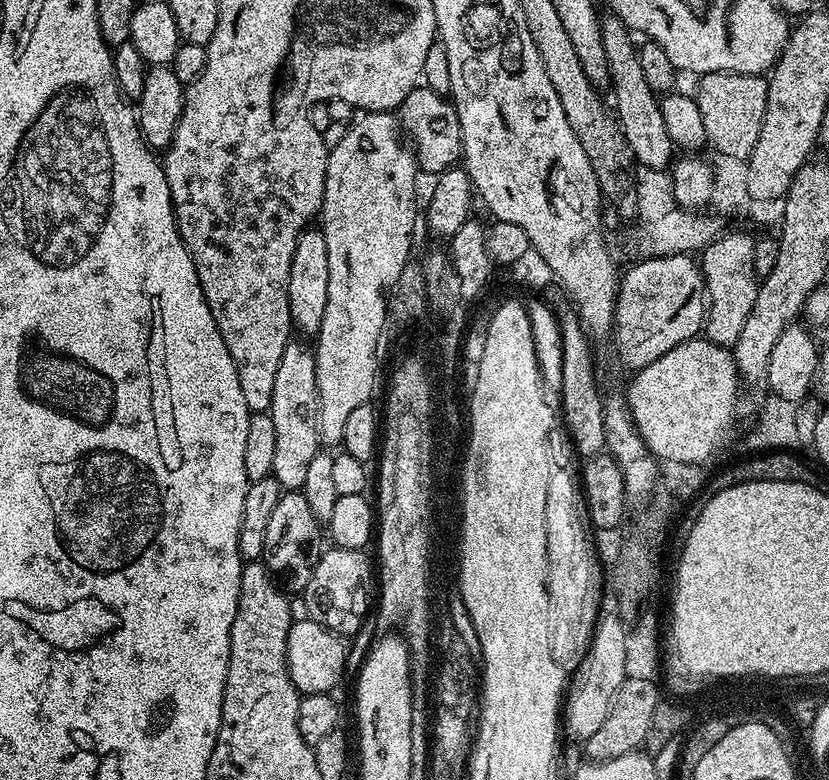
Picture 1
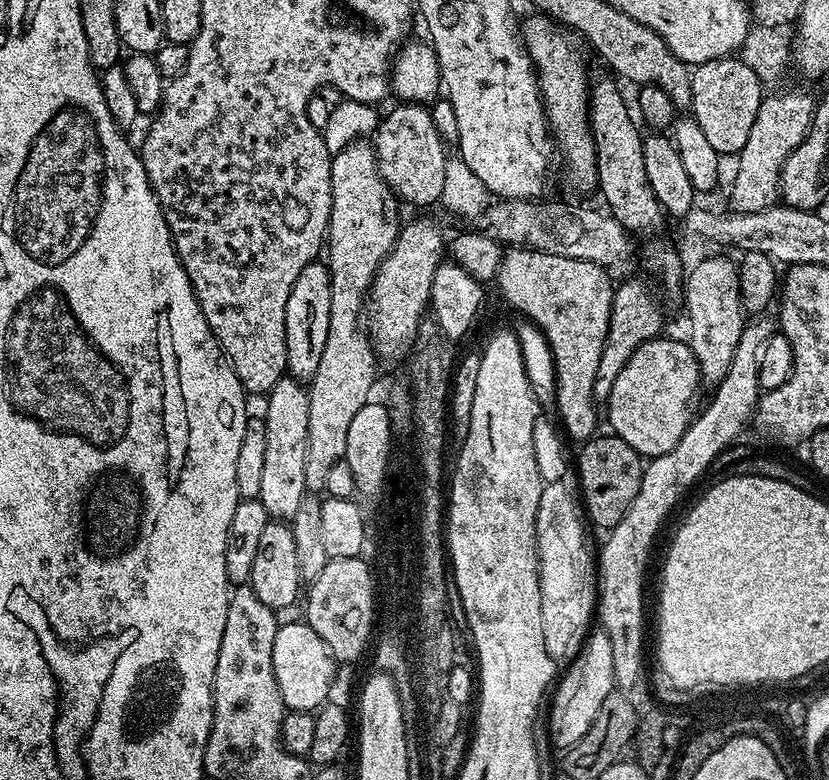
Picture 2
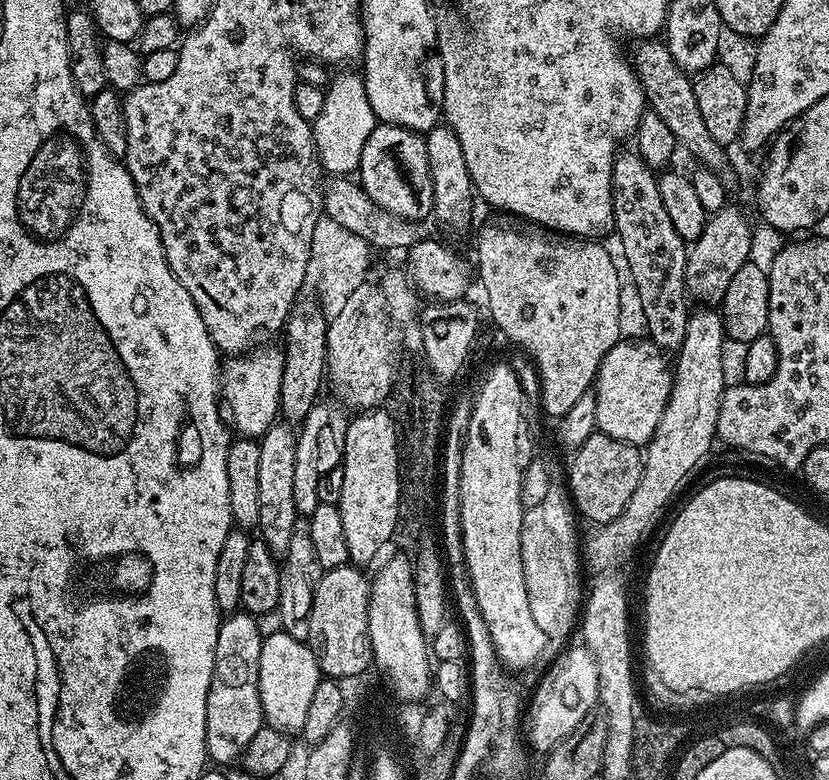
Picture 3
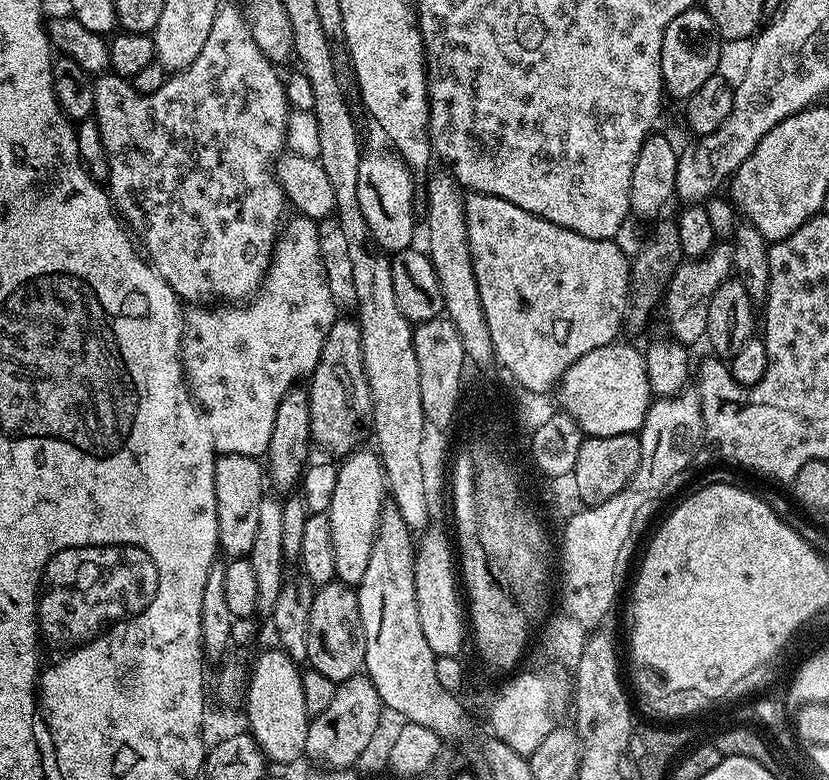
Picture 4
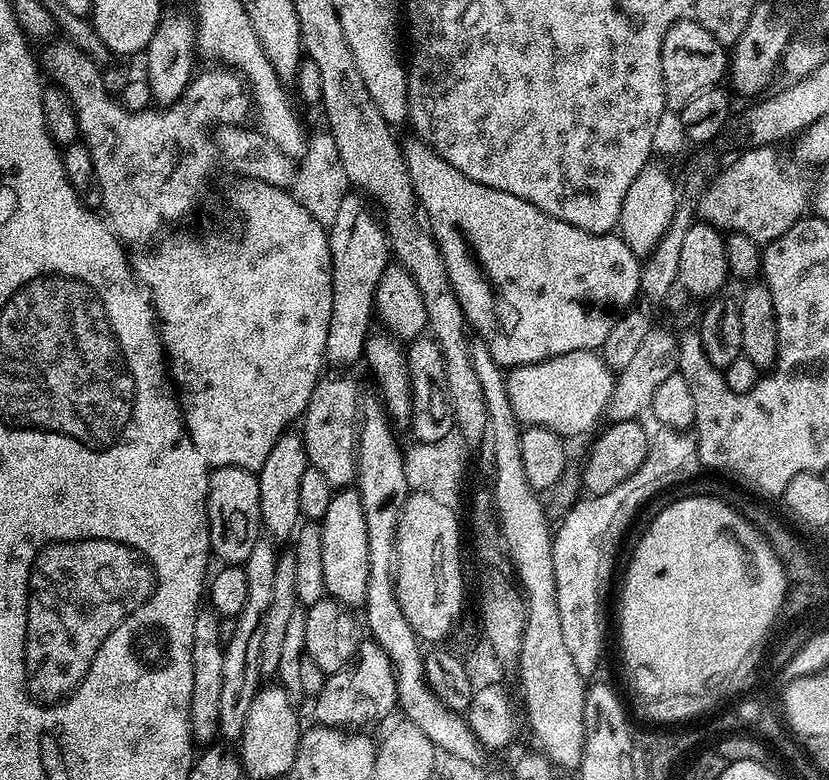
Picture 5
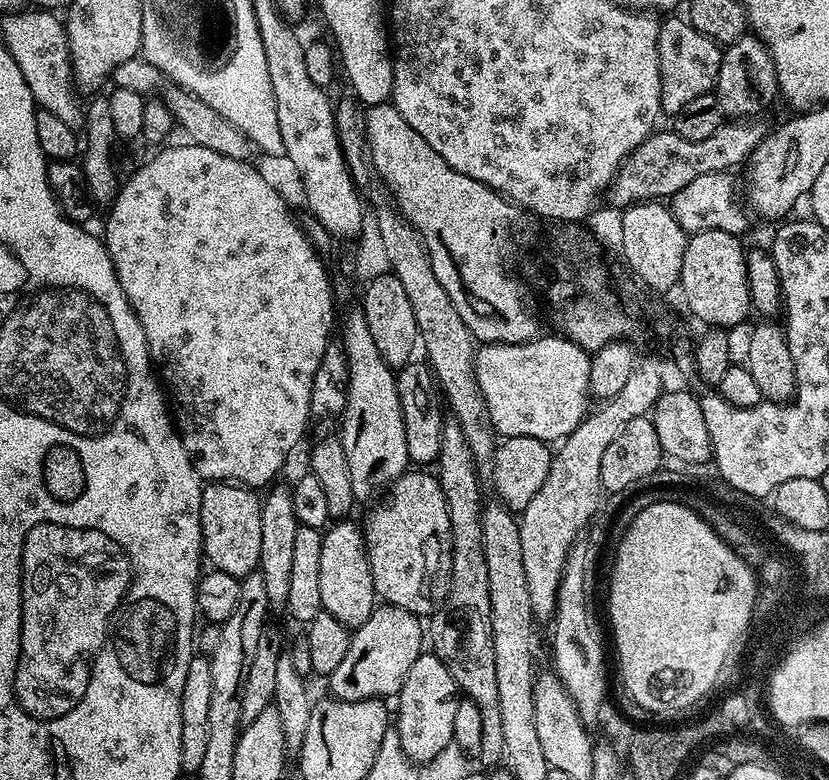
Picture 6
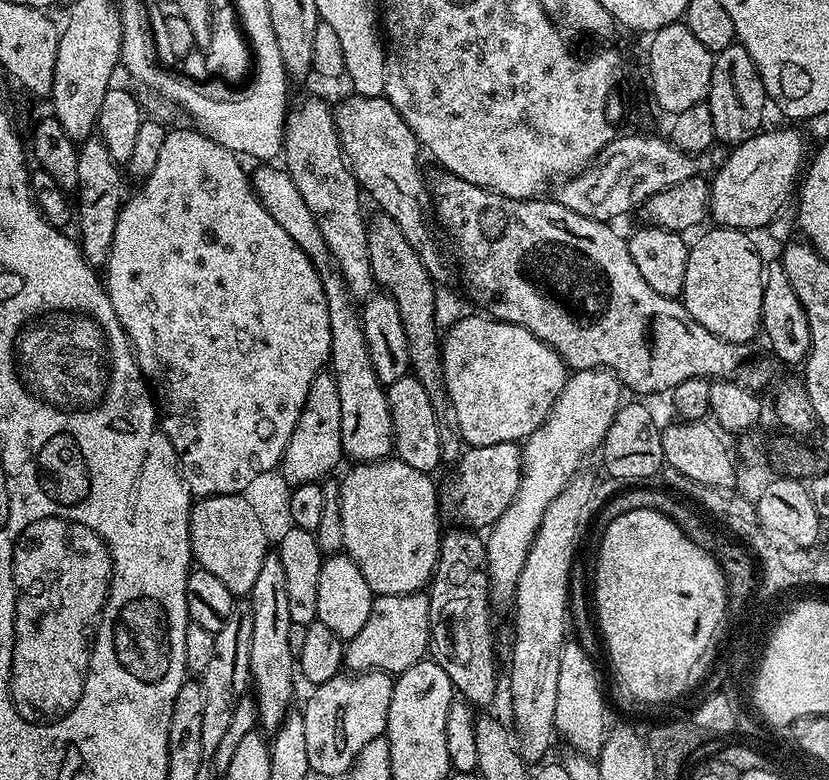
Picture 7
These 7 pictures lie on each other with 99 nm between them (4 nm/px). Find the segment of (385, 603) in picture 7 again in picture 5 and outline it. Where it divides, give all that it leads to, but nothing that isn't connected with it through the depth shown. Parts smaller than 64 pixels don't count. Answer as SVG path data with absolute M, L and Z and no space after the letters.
M368 638L361 643L355 661L348 667L331 673L325 679L324 686L316 697L316 716L326 728L345 730L364 730L367 724L376 724L384 720L393 711L397 711L396 671L382 646Z

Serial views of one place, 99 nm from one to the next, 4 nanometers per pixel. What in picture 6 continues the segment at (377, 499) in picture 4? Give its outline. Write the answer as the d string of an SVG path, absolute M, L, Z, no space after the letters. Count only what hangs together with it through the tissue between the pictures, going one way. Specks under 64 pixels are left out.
M345 518L333 523L323 533L322 563L320 575L320 592L322 594L322 609L329 612L342 626L355 630L370 618L370 614L378 606L378 597L374 578L370 570L368 552L364 548L364 534L359 523L351 524L351 519Z

